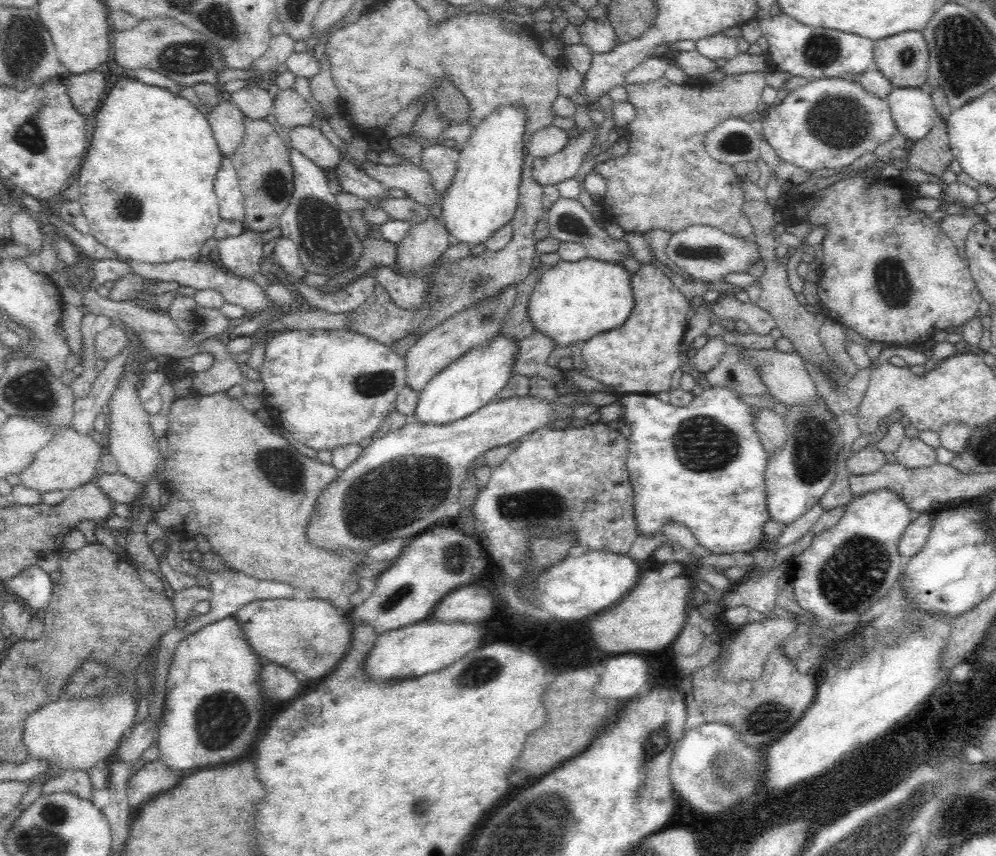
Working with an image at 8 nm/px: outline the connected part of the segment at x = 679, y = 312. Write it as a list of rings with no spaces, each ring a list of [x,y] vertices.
[[[640,264],[638,270],[630,274],[630,288],[634,294],[632,314],[628,316],[628,320],[622,326],[618,326],[610,332],[600,332],[584,344],[582,354],[584,354],[588,370],[582,370],[582,374],[602,382],[616,394],[652,394],[652,396],[656,396],[658,392],[670,392],[672,374],[676,368],[682,366],[680,344],[682,344],[684,332],[688,328],[686,314],[690,310],[690,304],[686,302],[686,298],[680,294],[680,290],[670,280],[670,272],[666,268],[660,268],[654,264]]]

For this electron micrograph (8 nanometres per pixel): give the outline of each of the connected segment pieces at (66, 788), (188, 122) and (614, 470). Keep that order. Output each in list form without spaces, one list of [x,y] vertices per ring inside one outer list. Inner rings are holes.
[[[66,770],[66,772],[60,772],[56,778],[48,778],[42,788],[40,788],[40,794],[42,796],[48,796],[48,794],[60,794],[60,792],[68,792],[68,794],[74,794],[74,796],[80,796],[84,800],[90,800],[92,798],[92,784],[88,780],[88,772],[86,770]]]
[[[126,78],[126,80],[116,82],[116,86],[108,92],[106,100],[102,102],[102,106],[96,114],[94,140],[92,140],[88,156],[84,158],[82,168],[78,172],[80,204],[82,204],[82,210],[84,210],[84,216],[90,224],[90,234],[96,238],[96,242],[100,242],[108,250],[116,252],[118,260],[136,260],[136,262],[144,262],[144,264],[172,264],[176,260],[200,260],[200,250],[204,248],[206,240],[214,238],[214,230],[216,230],[218,222],[224,220],[220,216],[220,202],[218,202],[218,196],[216,196],[216,190],[214,190],[214,182],[216,182],[216,174],[220,172],[222,158],[224,158],[224,154],[220,152],[220,148],[214,142],[212,128],[210,128],[206,114],[198,112],[186,98],[182,98],[182,96],[176,98],[168,90],[162,90],[162,88],[156,88],[156,86],[146,86],[138,80]]]
[[[596,422],[586,428],[566,428],[548,430],[540,428],[520,440],[520,446],[510,452],[510,456],[496,468],[488,468],[490,480],[484,490],[478,492],[474,502],[476,524],[488,534],[488,554],[502,564],[502,560],[522,562],[530,558],[534,540],[552,540],[554,536],[574,536],[578,554],[582,552],[614,552],[630,554],[632,544],[638,540],[636,522],[636,494],[632,488],[632,478],[628,472],[628,438],[620,432],[610,430],[608,424]]]

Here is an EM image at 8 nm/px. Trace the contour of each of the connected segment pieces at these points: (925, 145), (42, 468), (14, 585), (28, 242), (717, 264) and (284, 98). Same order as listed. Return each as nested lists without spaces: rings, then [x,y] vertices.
[[[942,116],[936,118],[934,128],[922,138],[912,142],[912,154],[906,156],[910,168],[920,168],[930,176],[942,176],[942,172],[950,166],[954,160],[948,140],[948,120]]]
[[[66,428],[64,432],[60,432],[48,446],[44,446],[36,458],[32,460],[32,464],[28,468],[24,468],[18,478],[20,478],[20,486],[38,492],[40,496],[50,494],[50,492],[70,492],[78,486],[84,486],[90,482],[90,478],[94,476],[94,468],[98,464],[98,460],[102,458],[102,454],[106,452],[104,442],[96,442],[90,436],[80,436],[78,432],[74,432],[72,428]]]
[[[36,564],[24,568],[16,578],[10,578],[6,584],[10,588],[10,594],[16,594],[28,608],[38,610],[40,614],[48,608],[52,600],[54,586],[50,584],[48,574],[44,574]]]
[[[24,206],[16,208],[16,214],[10,220],[10,228],[12,228],[12,242],[18,246],[28,246],[32,254],[40,252],[40,244],[42,244],[42,228],[36,224],[36,220],[30,216],[30,210]]]
[[[690,226],[684,228],[682,232],[672,234],[672,240],[666,248],[668,254],[672,254],[672,264],[682,268],[686,274],[698,276],[706,282],[714,282],[720,284],[718,278],[730,274],[730,272],[742,272],[748,270],[756,260],[760,260],[760,250],[758,244],[748,238],[748,240],[740,240],[734,238],[718,228],[712,226]]]
[[[280,90],[274,102],[272,122],[286,132],[296,126],[310,126],[312,114],[314,108],[296,90]]]

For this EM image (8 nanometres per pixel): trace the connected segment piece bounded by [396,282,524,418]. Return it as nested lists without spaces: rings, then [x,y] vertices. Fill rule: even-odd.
[[[516,282],[510,284],[508,288],[502,288],[500,292],[496,292],[494,296],[488,296],[484,300],[474,302],[472,306],[456,312],[454,316],[450,316],[448,320],[442,320],[438,326],[434,326],[432,330],[428,330],[426,334],[420,336],[420,340],[406,352],[406,386],[400,390],[398,400],[396,400],[396,410],[404,412],[404,416],[412,416],[420,392],[428,386],[428,382],[440,374],[444,368],[448,368],[450,364],[454,364],[456,360],[460,360],[460,356],[466,356],[468,352],[482,348],[484,344],[488,344],[494,336],[500,334],[502,324],[506,322],[508,310],[512,308],[512,304],[518,300],[520,288],[524,282]]]

